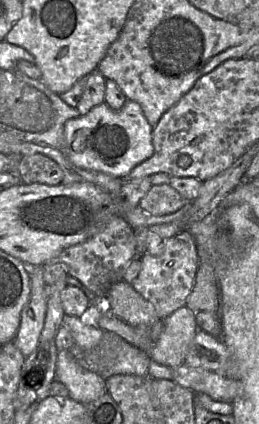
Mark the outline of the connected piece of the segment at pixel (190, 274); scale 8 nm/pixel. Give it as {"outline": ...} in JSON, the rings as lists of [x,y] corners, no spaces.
{"outline":[[[181,231],[163,242],[164,251],[160,255],[146,252],[140,257],[141,270],[131,285],[144,299],[152,303],[160,320],[169,317],[175,310],[187,303],[192,292],[199,267],[197,246],[188,231]]]}

